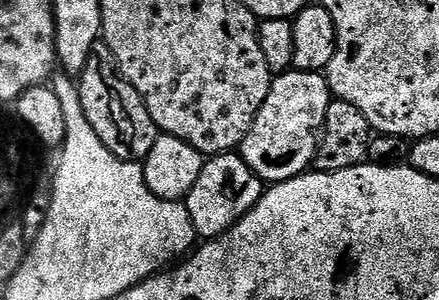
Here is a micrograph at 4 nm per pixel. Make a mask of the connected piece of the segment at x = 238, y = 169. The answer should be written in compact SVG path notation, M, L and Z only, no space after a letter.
M222 152L219 156L208 157L199 174L199 182L191 186L189 195L183 201L185 209L189 211L194 233L201 238L223 235L253 209L262 191L263 181L251 171L241 155Z

